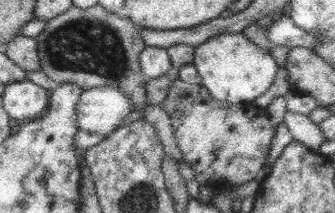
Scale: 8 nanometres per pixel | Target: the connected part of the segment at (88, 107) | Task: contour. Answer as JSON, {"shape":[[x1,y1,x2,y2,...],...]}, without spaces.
{"shape":[[107,85,83,90,76,106,79,129,100,135,111,134,132,113,136,96]]}

